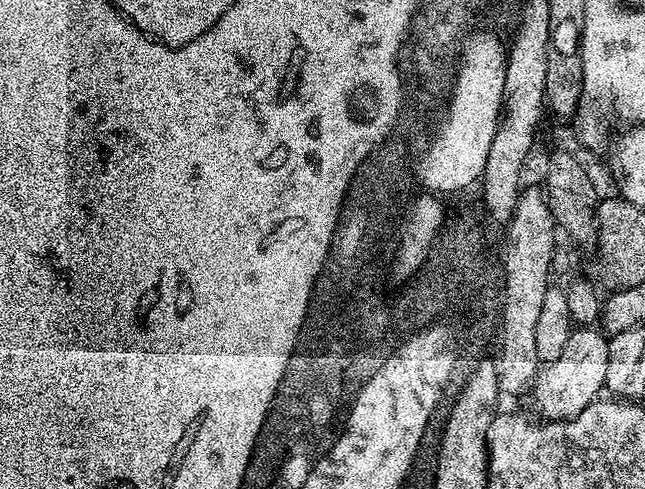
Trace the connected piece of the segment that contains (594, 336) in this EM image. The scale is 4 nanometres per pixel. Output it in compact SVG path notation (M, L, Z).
M580 326L566 340L565 349L558 358L543 365L534 381L536 404L548 418L577 416L587 404L593 403L606 385L606 367L609 362L607 337L595 327Z

